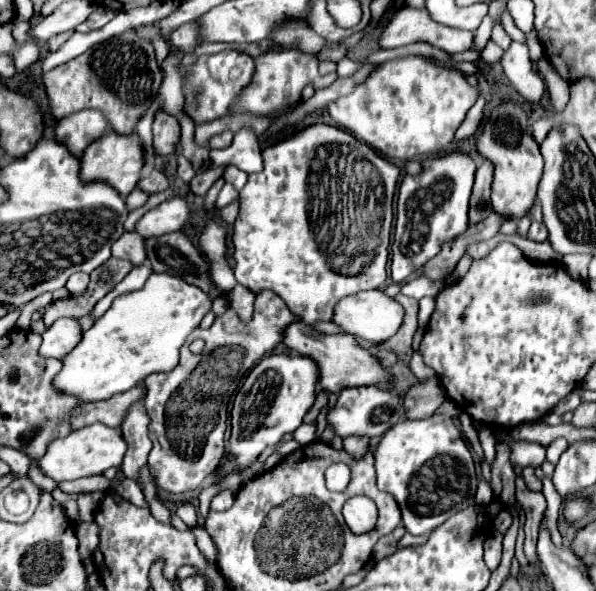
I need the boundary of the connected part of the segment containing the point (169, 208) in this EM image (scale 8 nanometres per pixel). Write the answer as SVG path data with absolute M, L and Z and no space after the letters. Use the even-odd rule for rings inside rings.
M173 196L159 206L147 210L135 224L135 232L143 238L155 238L169 232L181 230L181 226L189 218L189 208L183 198Z

